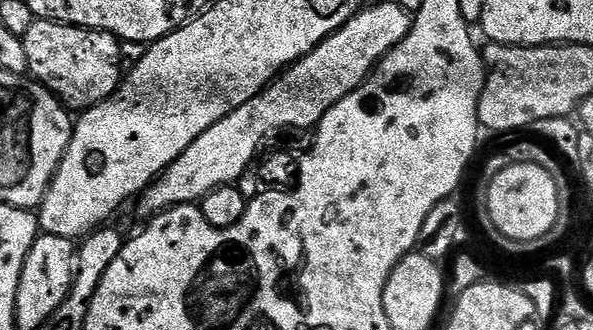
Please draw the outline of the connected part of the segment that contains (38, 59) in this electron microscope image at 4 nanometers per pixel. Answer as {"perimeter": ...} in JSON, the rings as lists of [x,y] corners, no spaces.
{"perimeter":[[[38,20],[22,40],[31,77],[72,112],[83,112],[113,97],[122,85],[121,39],[102,30]]]}

